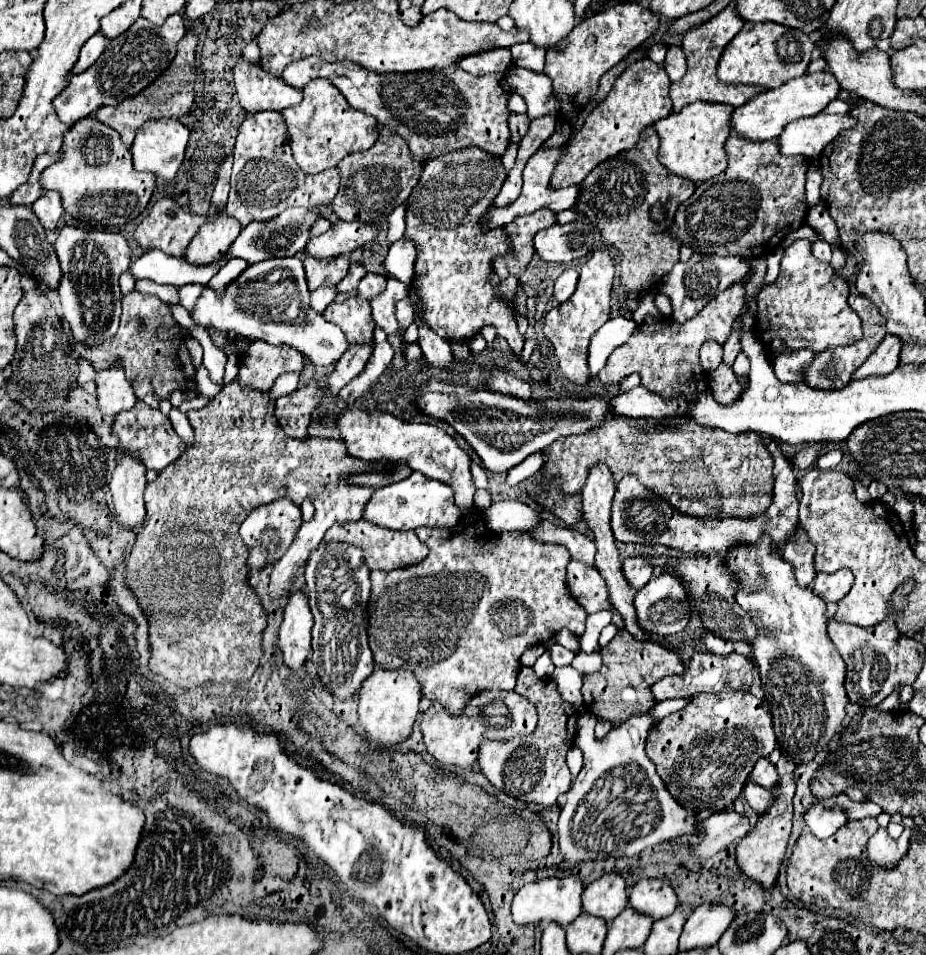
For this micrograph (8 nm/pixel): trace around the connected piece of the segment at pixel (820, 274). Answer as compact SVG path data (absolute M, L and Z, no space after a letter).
M797 239L785 249L781 273L777 281L765 287L759 297L759 313L755 335L765 341L771 355L783 349L825 351L837 345L851 345L863 337L861 319L849 307L849 281L829 263L819 261L811 253L811 241Z

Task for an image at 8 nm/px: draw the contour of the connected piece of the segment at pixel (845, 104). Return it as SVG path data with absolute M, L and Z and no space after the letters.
M837 99L837 103L831 103L825 113L849 113L855 107L857 107L857 101L841 101L841 99Z

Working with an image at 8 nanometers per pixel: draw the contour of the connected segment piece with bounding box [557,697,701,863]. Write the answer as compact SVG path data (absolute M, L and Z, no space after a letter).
M691 697L659 701L647 715L625 721L621 727L611 729L603 739L595 739L593 735L595 717L591 713L583 713L579 717L575 745L583 749L585 763L575 783L565 795L565 803L561 807L561 815L557 823L559 849L565 861L581 863L581 861L593 861L593 859L607 859L607 857L633 857L633 855L639 855L647 847L653 847L653 845L659 845L663 841L671 841L683 835L697 835L697 831L701 831L697 813L691 809L685 809L673 799L663 779L657 775L655 765L645 753L645 739L647 739L649 727L655 723L655 717L667 717L673 711L681 711L683 707L689 705L689 701Z

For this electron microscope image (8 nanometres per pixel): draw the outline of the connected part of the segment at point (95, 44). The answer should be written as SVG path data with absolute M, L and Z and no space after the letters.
M97 31L97 33L83 45L81 55L79 55L79 61L77 61L75 67L73 67L73 73L81 73L81 71L89 69L89 67L99 59L99 55L103 53L107 41L109 41L109 39L107 39L101 31Z

